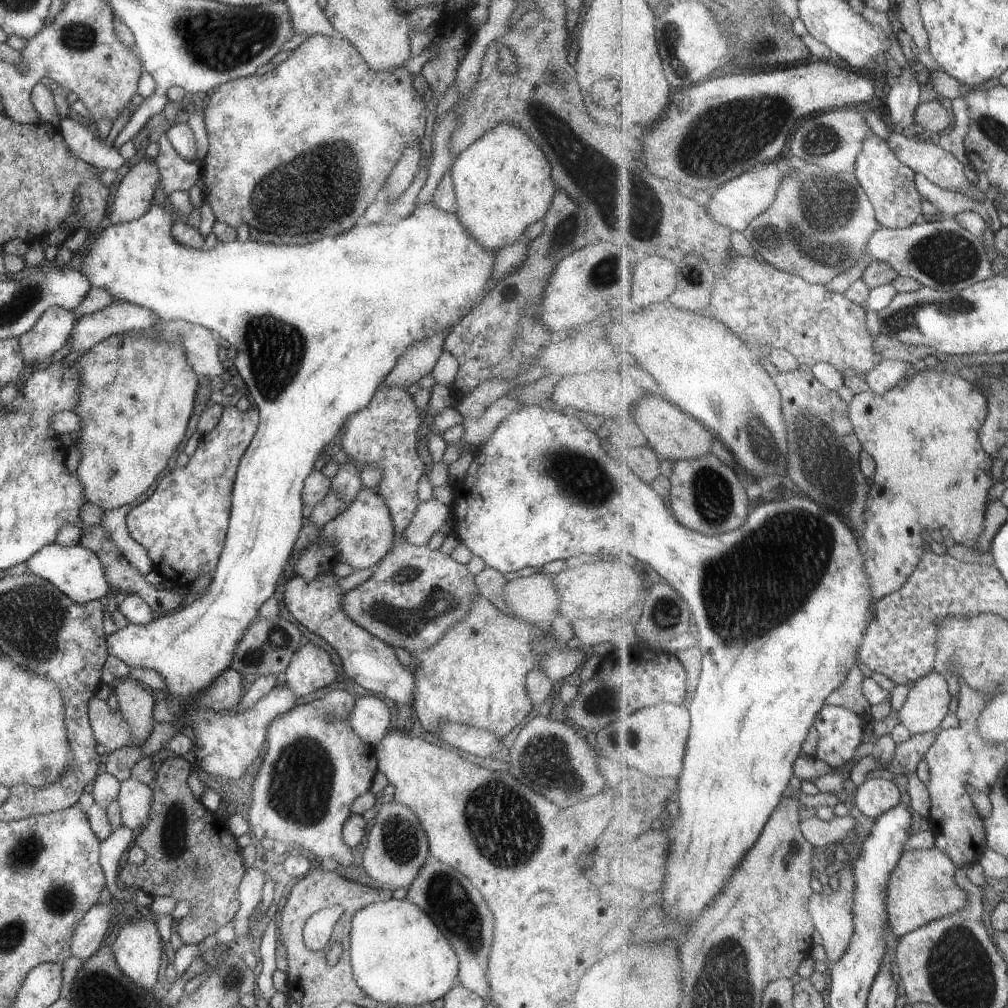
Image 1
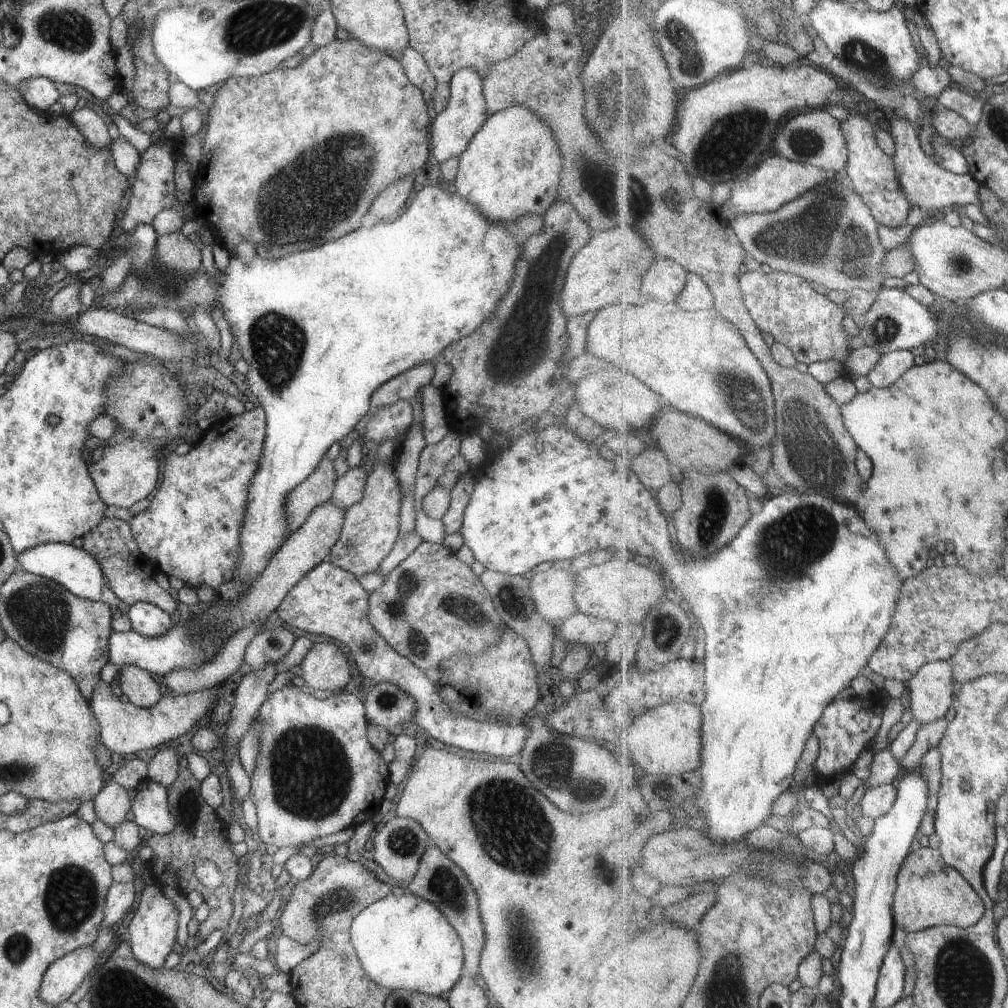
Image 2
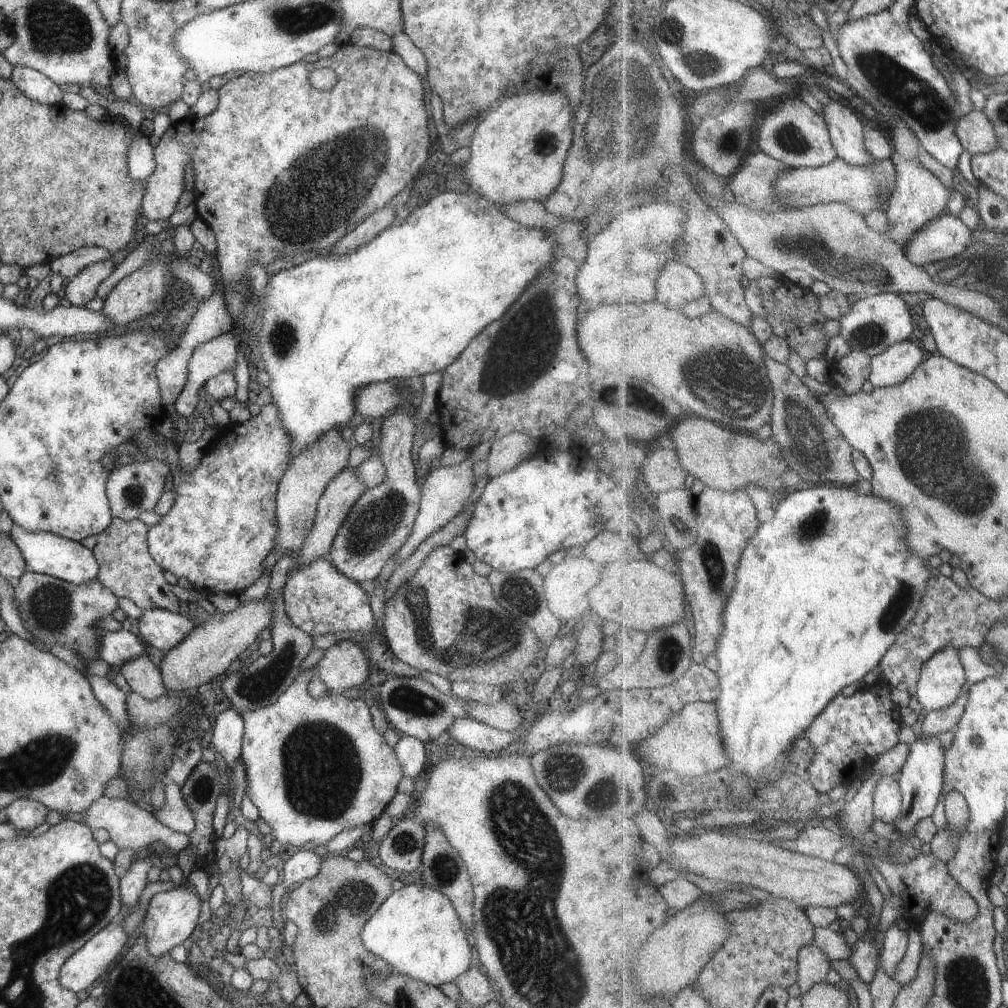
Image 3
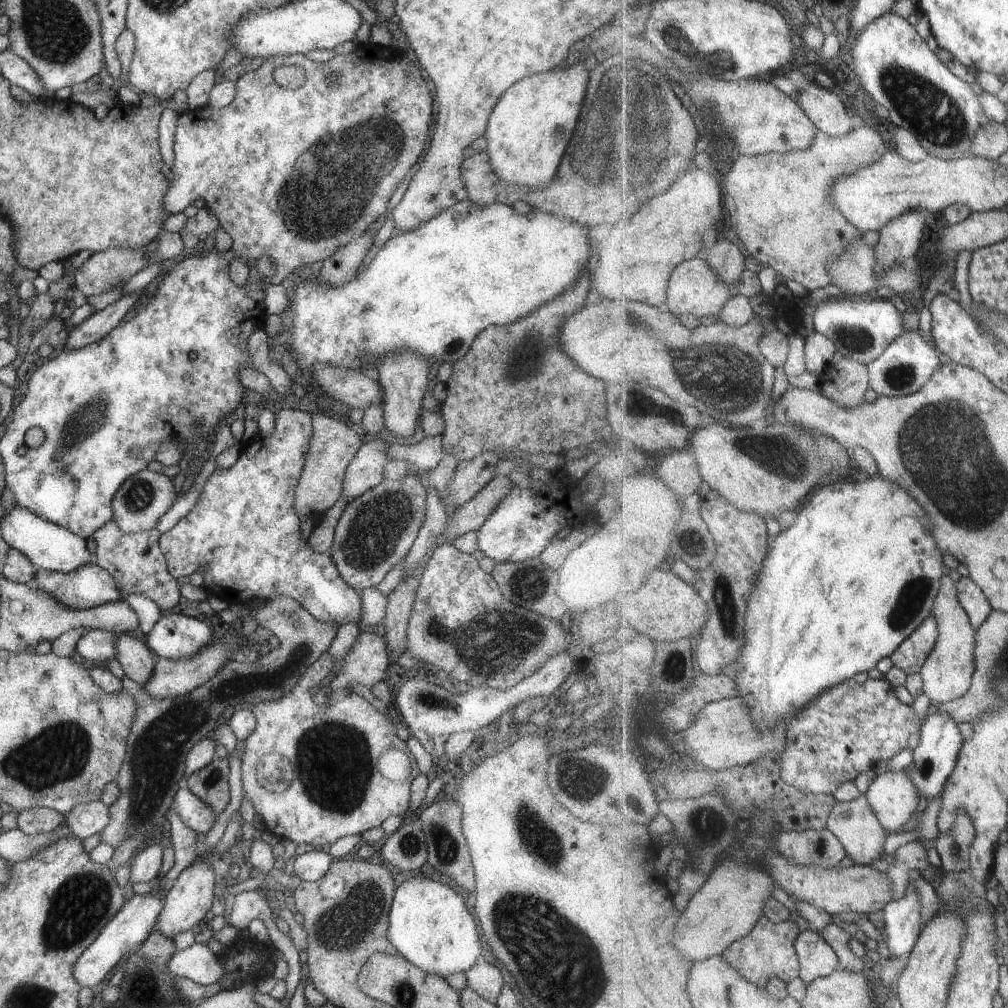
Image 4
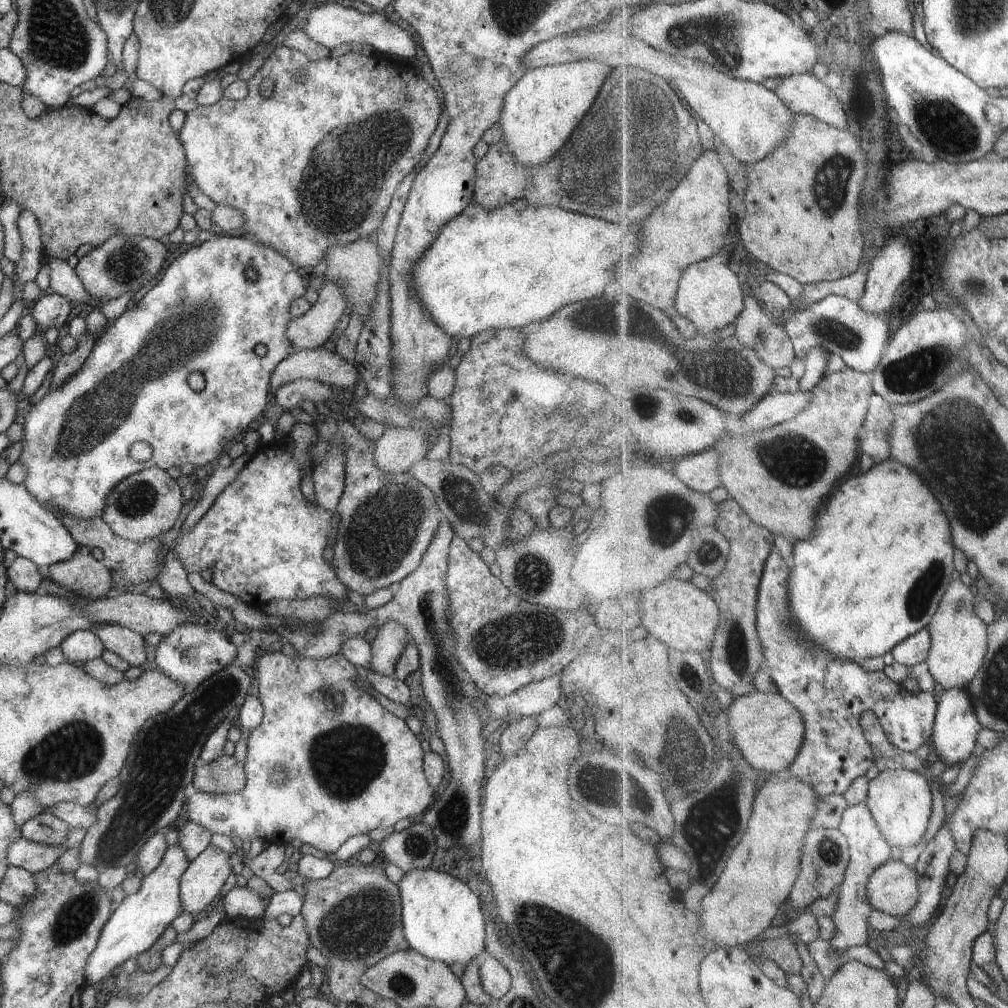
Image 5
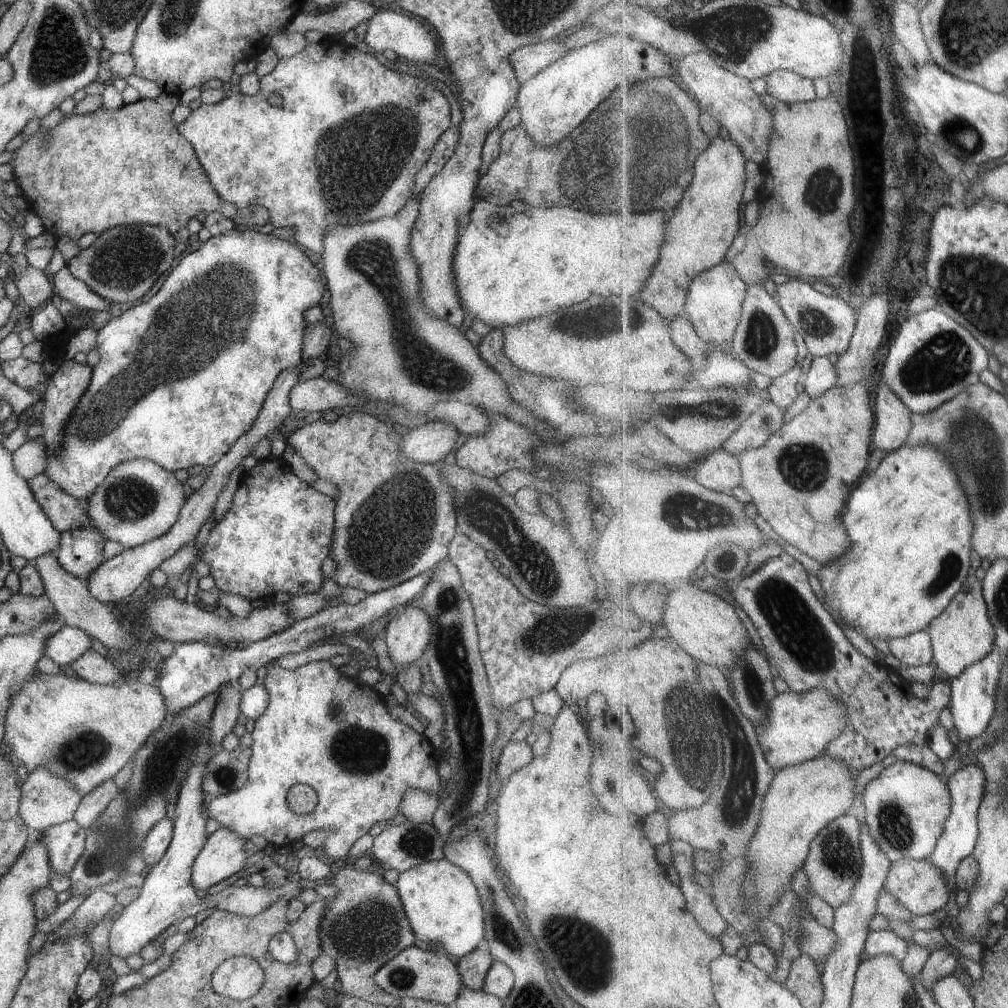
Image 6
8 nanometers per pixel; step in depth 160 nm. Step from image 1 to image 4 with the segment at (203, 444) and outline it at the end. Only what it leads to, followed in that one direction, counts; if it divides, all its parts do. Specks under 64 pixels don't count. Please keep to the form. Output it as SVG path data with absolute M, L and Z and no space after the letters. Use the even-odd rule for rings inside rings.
M280 410L274 414L274 429L269 436L264 436L261 433L257 433L253 438L249 439L247 443L239 449L239 456L235 463L229 468L221 469L215 468L211 475L209 475L206 482L203 482L201 486L201 492L199 497L194 504L189 508L189 512L183 516L169 530L164 534L160 534L158 539L159 550L165 558L165 564L167 572L173 579L177 579L183 576L190 576L191 574L198 572L203 578L203 588L209 593L222 601L230 603L241 603L247 604L252 599L263 598L269 600L279 596L279 594L285 594L285 597L291 598L297 605L301 606L307 614L311 614L317 622L329 622L333 626L341 626L345 622L359 622L361 618L361 598L359 597L359 591L354 590L351 586L347 586L345 582L338 575L333 562L330 560L329 556L325 553L314 554L313 550L307 546L305 540L299 538L299 518L291 506L293 502L293 490L295 490L295 484L297 484L297 478L299 478L299 472L303 468L304 455L307 454L307 442L311 438L311 415L307 412L302 412L299 410Z

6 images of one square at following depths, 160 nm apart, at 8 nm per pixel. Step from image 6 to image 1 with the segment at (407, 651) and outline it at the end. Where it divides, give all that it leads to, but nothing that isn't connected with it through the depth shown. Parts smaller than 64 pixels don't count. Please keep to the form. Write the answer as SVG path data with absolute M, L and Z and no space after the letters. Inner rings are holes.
M308 642L291 655L283 678L297 696L309 694L335 680L335 665L325 650Z

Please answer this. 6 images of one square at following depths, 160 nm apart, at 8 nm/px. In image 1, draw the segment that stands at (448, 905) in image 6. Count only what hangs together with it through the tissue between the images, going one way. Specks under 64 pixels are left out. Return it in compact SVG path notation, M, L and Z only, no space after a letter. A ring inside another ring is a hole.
M385 898L361 907L350 918L349 930L352 977L373 1000L390 1006L429 1004L457 982L453 947L431 919L405 898Z

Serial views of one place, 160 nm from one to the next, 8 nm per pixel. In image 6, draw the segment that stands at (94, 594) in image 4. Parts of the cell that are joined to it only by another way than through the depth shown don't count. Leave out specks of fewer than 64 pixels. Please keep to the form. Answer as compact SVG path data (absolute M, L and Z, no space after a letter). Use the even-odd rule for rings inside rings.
M73 528L60 534L61 542L55 552L57 564L67 574L86 581L104 562L102 535L93 528Z

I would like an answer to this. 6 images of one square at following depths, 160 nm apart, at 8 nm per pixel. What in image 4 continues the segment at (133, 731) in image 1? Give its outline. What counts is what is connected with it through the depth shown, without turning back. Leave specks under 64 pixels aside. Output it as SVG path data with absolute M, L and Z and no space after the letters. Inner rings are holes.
M125 633L115 638L115 656L124 676L143 686L153 674L153 658L148 647Z

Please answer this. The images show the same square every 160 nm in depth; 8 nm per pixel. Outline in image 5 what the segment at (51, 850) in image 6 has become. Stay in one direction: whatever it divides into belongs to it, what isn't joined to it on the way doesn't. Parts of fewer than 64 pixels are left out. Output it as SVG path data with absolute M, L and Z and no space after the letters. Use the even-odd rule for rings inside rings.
M39 812L33 818L23 822L20 827L20 834L25 840L39 842L39 844L61 844L67 836L67 824L64 824L59 818L55 818L49 812Z

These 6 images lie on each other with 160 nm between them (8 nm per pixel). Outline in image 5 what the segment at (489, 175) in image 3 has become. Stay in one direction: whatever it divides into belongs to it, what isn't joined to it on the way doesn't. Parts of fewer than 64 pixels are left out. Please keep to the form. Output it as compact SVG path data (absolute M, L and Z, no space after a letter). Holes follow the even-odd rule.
M581 59L535 67L518 78L503 97L499 120L501 140L515 160L526 167L549 160L565 144L585 110L589 110L611 68L595 59Z

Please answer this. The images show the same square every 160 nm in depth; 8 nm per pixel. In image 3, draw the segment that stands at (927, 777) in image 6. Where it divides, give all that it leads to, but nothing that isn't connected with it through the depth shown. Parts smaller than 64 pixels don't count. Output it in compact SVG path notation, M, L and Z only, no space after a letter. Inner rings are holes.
M898 777L883 778L875 790L873 816L877 821L892 824L901 815L902 803Z

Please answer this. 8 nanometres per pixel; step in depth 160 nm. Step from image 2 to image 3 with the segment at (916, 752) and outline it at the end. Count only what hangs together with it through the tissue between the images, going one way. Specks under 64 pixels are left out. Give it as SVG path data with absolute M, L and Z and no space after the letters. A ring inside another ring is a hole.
M969 691L965 692L960 698L949 708L926 712L918 727L918 732L924 735L937 736L949 730L955 731L966 707L968 706Z

